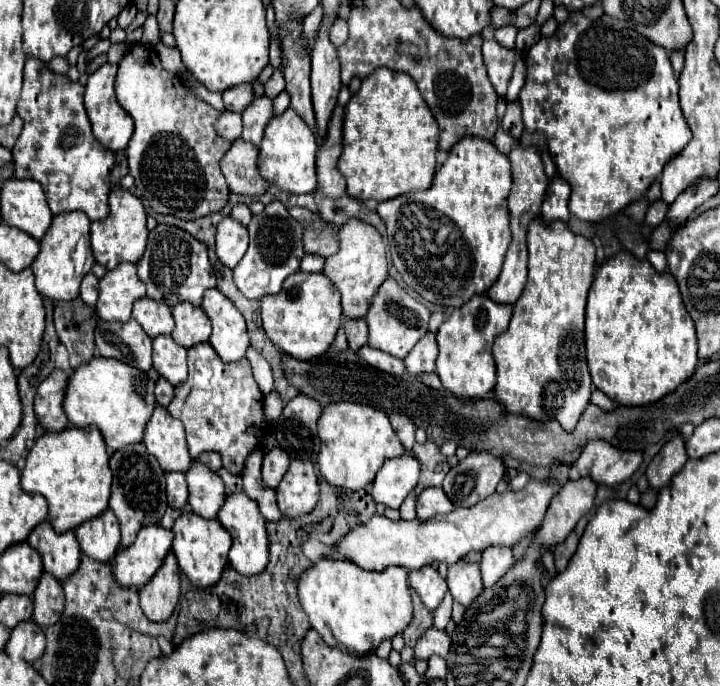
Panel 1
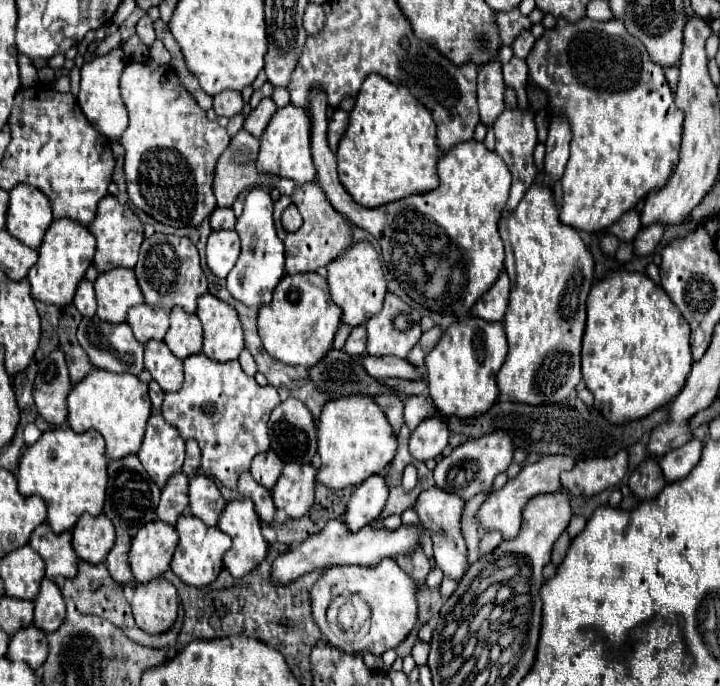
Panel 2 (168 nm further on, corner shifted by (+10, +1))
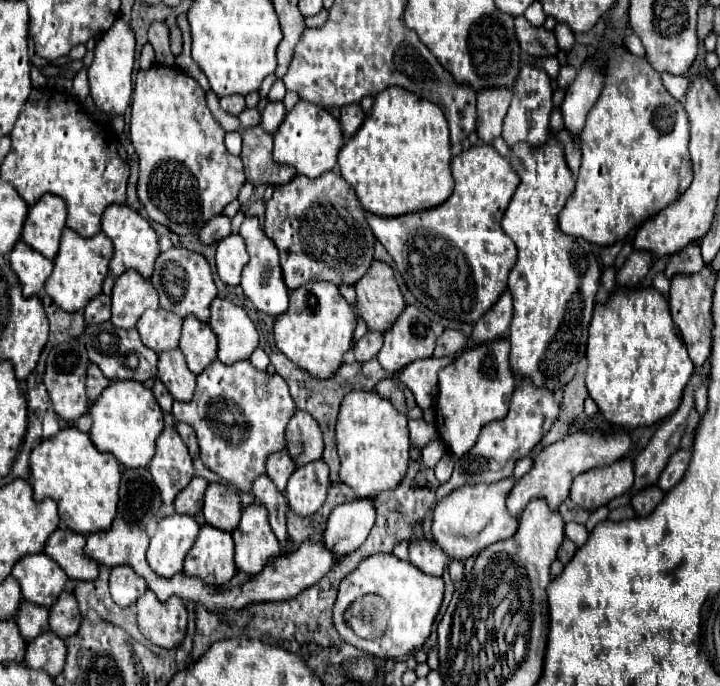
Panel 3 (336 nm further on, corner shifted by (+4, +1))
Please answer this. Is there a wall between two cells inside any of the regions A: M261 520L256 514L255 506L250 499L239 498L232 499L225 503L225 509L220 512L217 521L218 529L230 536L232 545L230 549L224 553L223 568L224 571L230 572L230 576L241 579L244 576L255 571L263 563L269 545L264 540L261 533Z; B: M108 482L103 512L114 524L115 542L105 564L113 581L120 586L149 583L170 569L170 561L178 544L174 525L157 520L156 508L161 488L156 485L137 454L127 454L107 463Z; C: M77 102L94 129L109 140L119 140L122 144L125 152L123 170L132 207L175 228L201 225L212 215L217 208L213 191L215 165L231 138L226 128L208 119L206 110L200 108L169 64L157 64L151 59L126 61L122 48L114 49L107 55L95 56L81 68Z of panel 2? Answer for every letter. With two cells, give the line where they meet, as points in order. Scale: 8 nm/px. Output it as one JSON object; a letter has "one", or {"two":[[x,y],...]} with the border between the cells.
{"A":"one","B":{"two":[[156,520],[146,522],[131,538],[127,552],[127,563],[135,583]]},"C":{"two":[[126,61],[120,75],[118,88],[128,121],[119,139]]}}

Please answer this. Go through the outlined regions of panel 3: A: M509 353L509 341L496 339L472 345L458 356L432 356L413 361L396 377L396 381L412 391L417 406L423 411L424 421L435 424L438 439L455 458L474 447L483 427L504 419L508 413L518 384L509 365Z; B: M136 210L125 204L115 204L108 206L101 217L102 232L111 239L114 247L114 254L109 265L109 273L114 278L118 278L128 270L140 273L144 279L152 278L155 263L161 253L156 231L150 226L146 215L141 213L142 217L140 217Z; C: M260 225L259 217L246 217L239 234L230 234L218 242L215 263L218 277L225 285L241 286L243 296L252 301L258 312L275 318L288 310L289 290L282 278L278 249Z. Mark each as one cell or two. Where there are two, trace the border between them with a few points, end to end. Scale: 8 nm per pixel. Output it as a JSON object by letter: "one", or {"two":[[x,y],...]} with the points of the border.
{"A":{"two":[[457,357],[437,373],[436,402],[433,410],[434,422]]},"B":"one","C":{"two":[[239,234],[249,257],[240,273],[240,285]]}}

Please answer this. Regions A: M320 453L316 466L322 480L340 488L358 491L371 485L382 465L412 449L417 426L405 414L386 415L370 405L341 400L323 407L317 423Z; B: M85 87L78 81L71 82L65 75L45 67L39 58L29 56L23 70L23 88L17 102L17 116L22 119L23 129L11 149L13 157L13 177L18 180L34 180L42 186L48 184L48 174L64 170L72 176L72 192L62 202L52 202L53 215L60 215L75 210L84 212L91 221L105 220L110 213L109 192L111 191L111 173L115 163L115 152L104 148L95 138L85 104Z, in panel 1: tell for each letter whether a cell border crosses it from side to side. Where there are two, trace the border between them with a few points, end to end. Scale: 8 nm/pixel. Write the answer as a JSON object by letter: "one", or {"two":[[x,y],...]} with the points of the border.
{"A":{"two":[[389,415],[388,419],[391,428],[407,451]]},"B":"one"}

